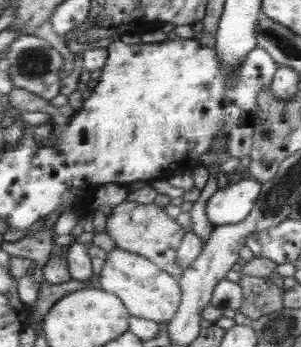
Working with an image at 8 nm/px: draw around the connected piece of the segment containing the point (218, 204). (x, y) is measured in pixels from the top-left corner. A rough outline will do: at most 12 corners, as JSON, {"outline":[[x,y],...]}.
{"outline":[[251,176],[210,196],[205,210],[213,226],[246,219],[262,190]]}

